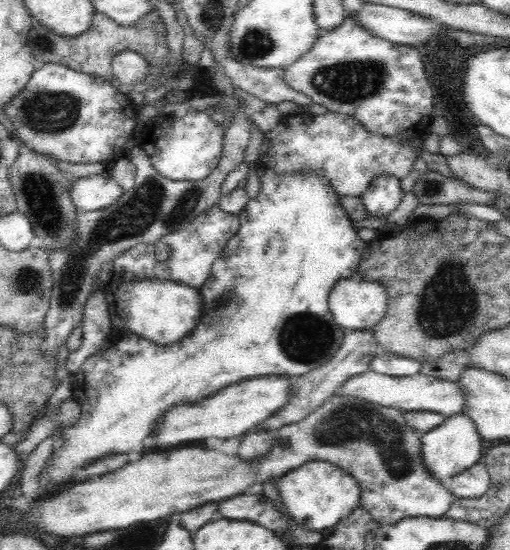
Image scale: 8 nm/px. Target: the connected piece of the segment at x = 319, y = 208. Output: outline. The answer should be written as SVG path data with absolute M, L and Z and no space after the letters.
M262 170L260 176L261 188L259 196L251 199L247 203L245 211L238 216L240 226L235 237L231 239L226 251L223 251L223 255L215 260L209 279L199 289L203 301L203 319L201 319L201 323L188 336L180 339L177 343L172 343L170 346L157 345L137 334L123 337L115 341L115 343L111 343L108 349L87 358L83 367L73 376L74 383L72 385L71 399L81 406L81 417L73 427L64 428L61 437L57 437L58 446L56 446L51 455L51 461L44 468L44 471L51 475L51 482L47 487L48 493L55 492L62 486L73 483L71 473L75 469L85 467L85 465L94 460L99 460L110 454L126 454L127 451L143 451L143 449L147 449L147 442L149 435L151 435L151 429L153 429L153 423L167 407L173 407L175 403L181 403L181 401L195 403L195 401L199 401L199 399L203 399L203 397L207 397L207 395L211 395L211 393L215 393L215 391L219 391L220 388L227 387L227 385L236 384L242 380L257 379L261 376L287 376L291 380L298 378L312 369L327 363L341 347L346 331L332 317L328 304L330 293L338 281L350 278L353 273L358 271L361 257L368 245L357 238L358 231L355 231L353 225L351 225L352 221L342 209L342 205L338 201L338 194L333 191L325 180L320 179L317 175L315 177L314 175L278 175L275 172L269 172L269 170L266 172Z

